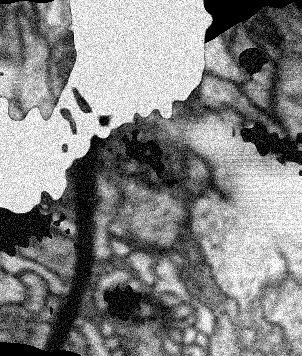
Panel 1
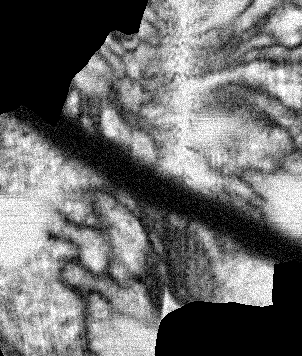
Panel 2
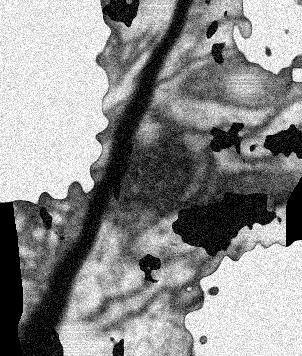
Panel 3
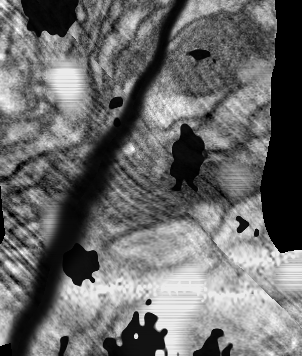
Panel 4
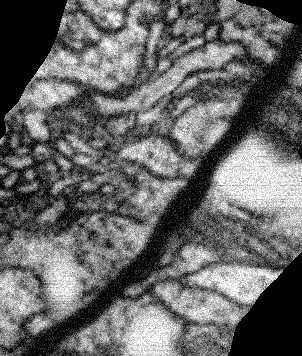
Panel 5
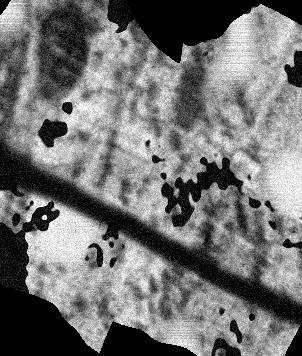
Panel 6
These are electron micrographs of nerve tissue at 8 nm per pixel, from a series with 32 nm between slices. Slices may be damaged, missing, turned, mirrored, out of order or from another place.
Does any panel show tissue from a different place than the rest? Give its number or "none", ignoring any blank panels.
6

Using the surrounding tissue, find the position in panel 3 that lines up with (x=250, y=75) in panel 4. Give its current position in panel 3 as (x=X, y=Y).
(x=301, y=93)

